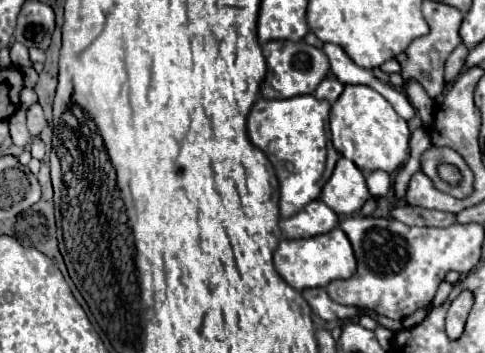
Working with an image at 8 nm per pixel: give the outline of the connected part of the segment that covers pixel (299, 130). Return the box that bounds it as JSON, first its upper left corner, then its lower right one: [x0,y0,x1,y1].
[247,95,339,219]

